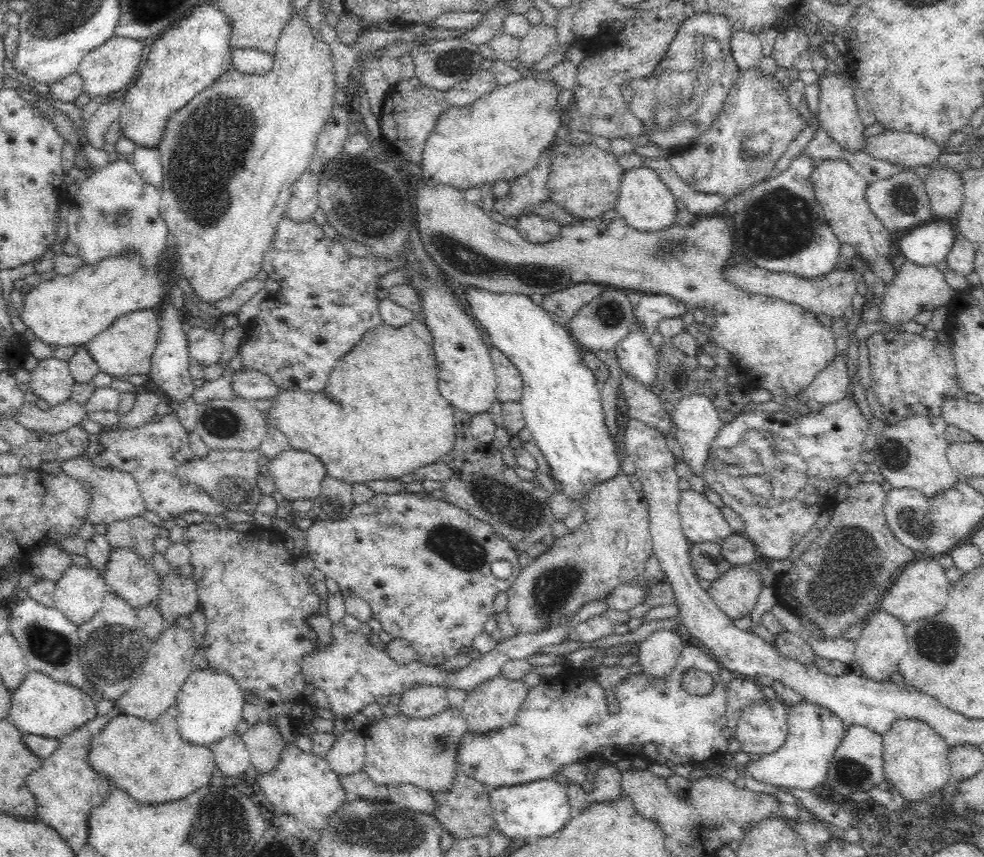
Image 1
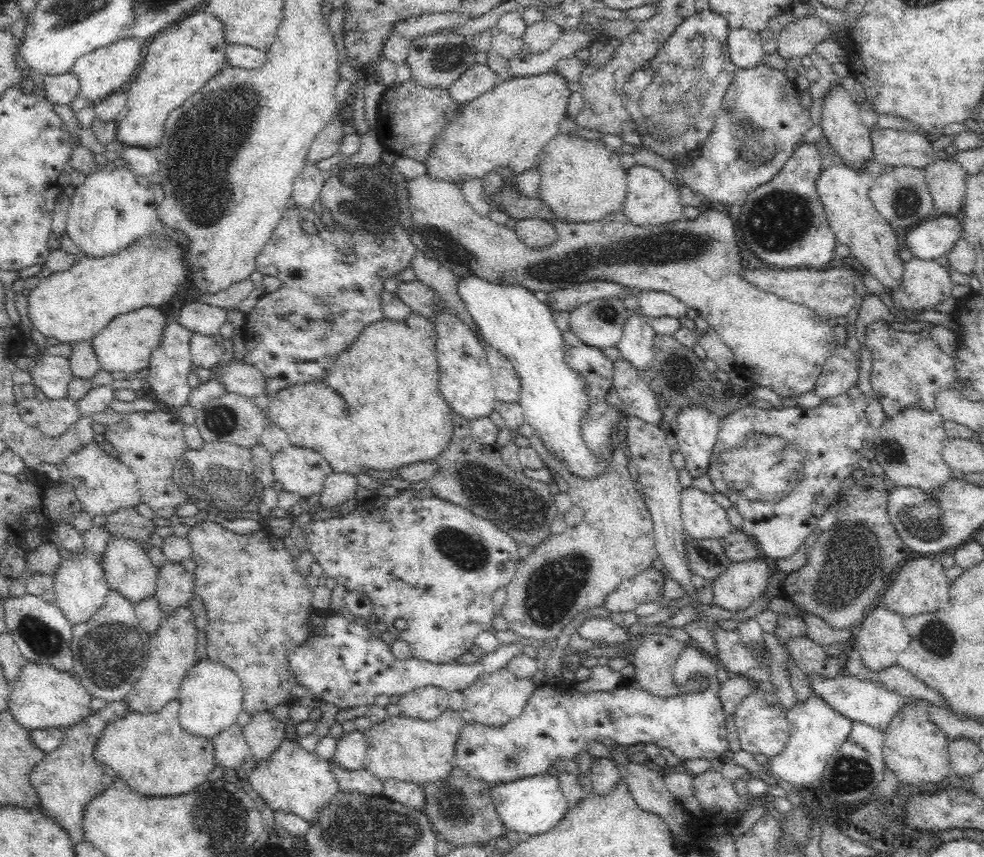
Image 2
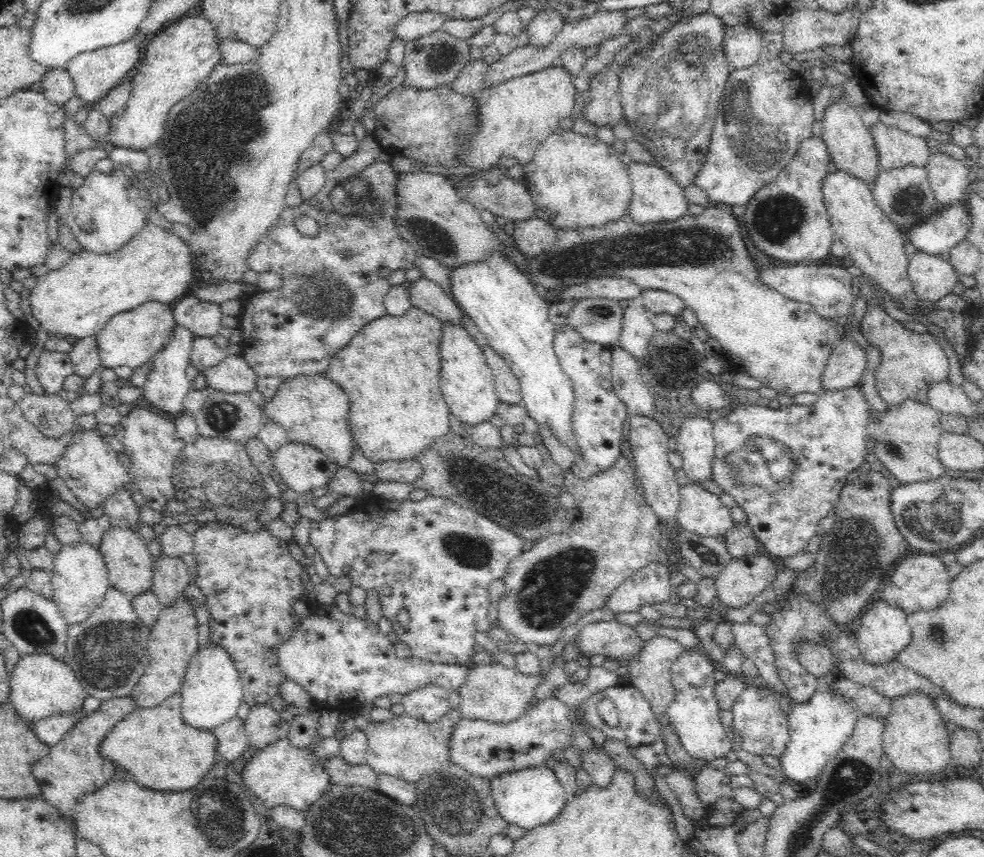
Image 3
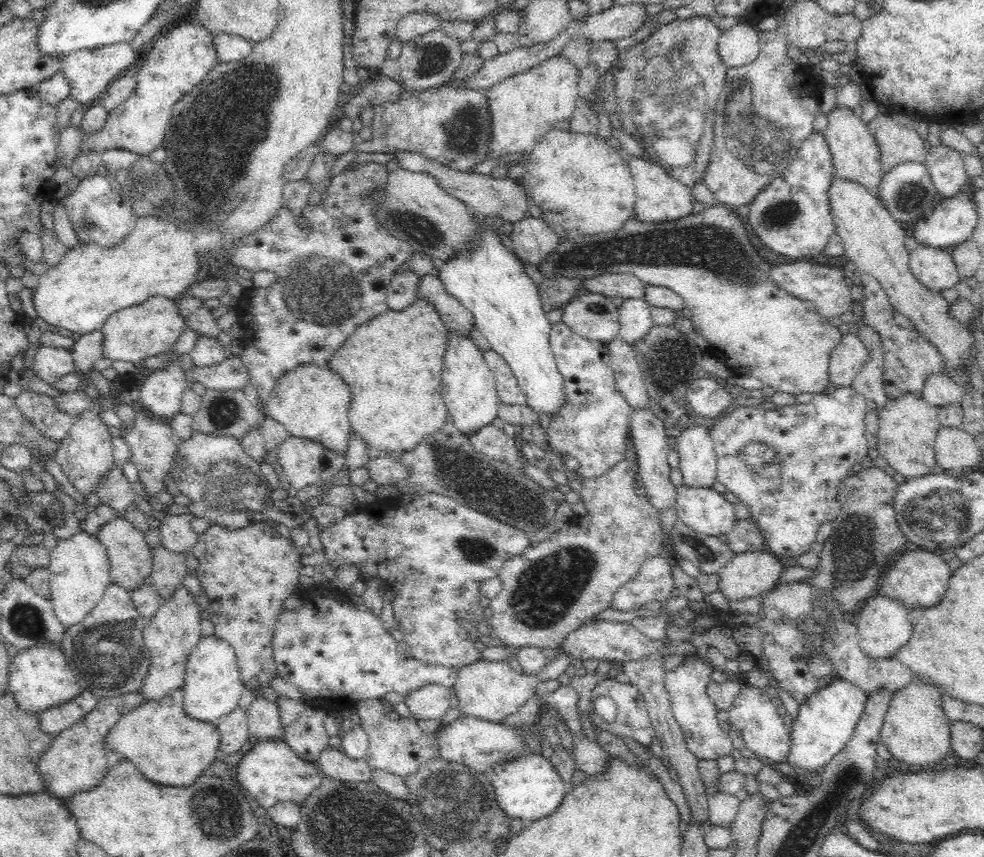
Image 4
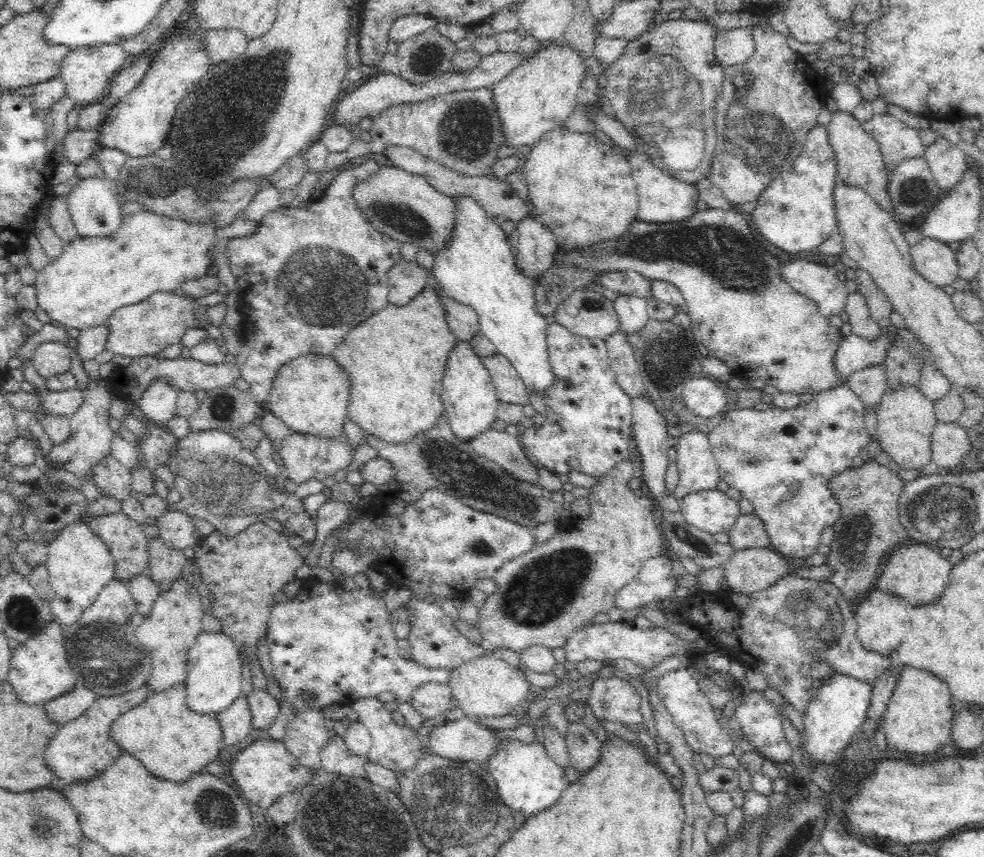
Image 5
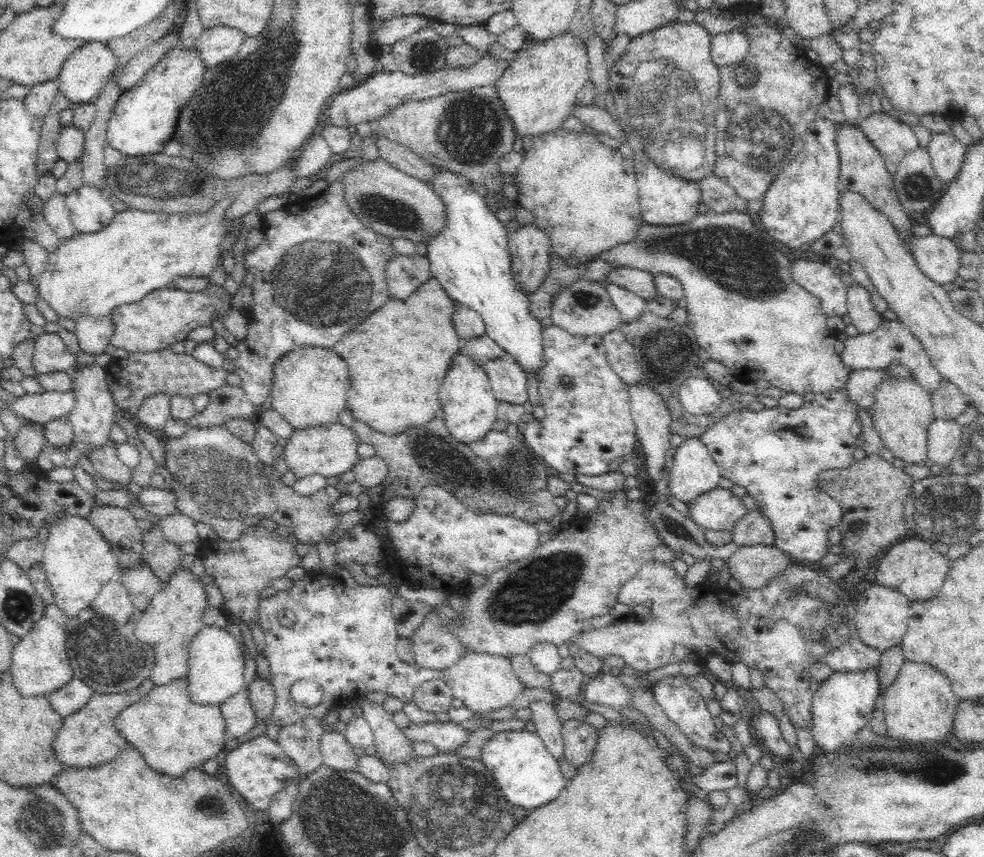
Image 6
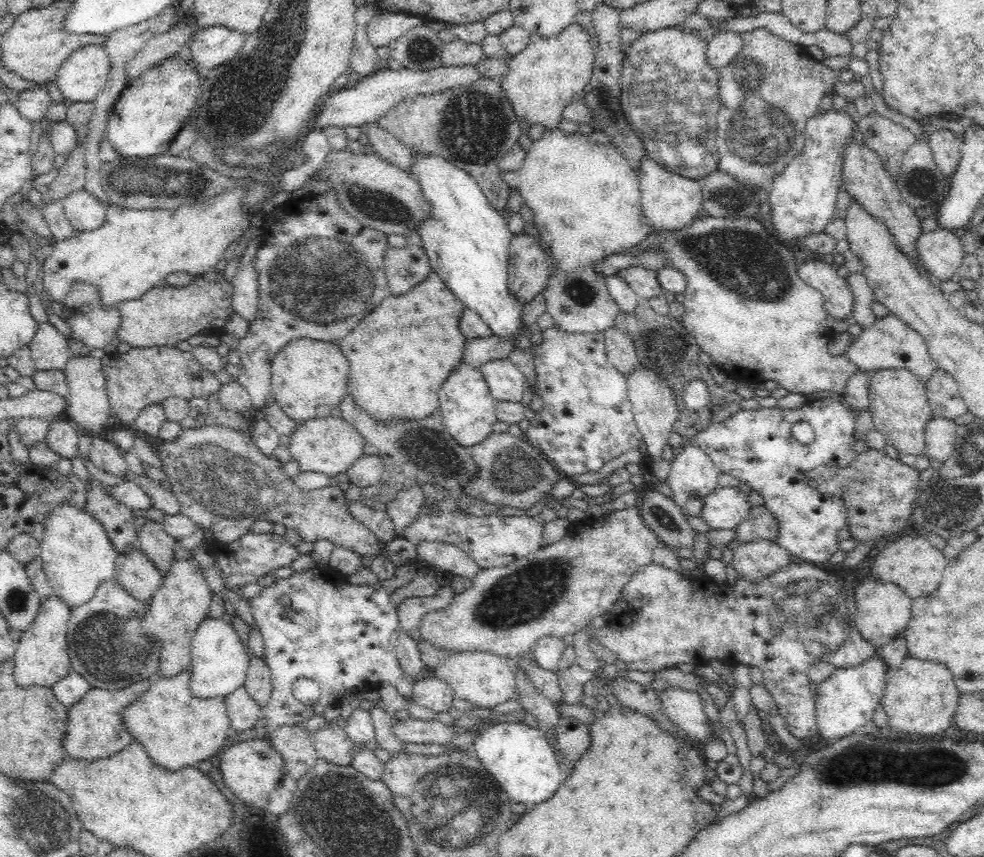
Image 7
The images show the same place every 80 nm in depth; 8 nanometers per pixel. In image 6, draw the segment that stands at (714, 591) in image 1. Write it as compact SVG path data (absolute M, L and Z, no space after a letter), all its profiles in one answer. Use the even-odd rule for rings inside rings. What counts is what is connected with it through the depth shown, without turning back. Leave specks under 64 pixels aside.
M773 545L739 547L727 561L731 576L744 589L760 589L792 565L792 558Z

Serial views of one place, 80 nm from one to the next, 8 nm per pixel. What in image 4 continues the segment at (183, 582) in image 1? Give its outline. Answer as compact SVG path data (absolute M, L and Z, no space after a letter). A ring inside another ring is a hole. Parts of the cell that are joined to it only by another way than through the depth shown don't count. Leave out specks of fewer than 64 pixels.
M162 545L152 548L151 554L153 566L149 582L162 600L170 599L190 569L190 561L186 554L169 552Z

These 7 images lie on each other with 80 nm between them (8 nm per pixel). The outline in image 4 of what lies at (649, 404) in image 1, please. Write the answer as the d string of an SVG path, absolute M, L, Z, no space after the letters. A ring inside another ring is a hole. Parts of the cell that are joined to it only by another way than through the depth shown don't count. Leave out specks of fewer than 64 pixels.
M621 338L607 343L618 392L633 408L649 408L649 394L643 381L636 353Z

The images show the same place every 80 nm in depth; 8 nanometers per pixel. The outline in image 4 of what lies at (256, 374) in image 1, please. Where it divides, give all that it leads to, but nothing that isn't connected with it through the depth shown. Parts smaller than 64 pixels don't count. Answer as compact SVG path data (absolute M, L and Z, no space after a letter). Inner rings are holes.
M238 356L224 359L218 364L210 366L193 365L191 371L184 371L184 379L190 386L191 382L200 382L207 389L212 390L241 390L248 386L248 369Z

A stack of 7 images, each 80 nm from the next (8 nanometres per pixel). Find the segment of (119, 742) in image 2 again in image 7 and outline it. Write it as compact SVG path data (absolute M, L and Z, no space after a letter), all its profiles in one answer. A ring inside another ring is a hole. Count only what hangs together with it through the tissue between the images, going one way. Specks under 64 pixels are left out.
M190 668L170 676L154 677L150 688L142 698L129 704L122 712L124 726L131 732L158 766L168 770L180 770L184 766L196 766L202 760L217 756L226 747L230 721L223 698L196 698L190 690Z

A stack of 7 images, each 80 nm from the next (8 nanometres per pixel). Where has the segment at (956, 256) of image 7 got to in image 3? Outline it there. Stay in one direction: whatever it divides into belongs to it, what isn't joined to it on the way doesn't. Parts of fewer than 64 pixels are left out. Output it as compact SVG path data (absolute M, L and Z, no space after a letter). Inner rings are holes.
M925 252L912 253L909 256L907 275L912 283L912 290L920 300L936 302L952 293L957 281L957 270L939 254Z

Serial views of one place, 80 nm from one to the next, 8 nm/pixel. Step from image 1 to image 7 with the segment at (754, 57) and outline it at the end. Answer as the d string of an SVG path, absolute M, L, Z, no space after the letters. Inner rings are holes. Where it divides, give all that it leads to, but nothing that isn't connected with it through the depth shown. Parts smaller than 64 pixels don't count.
M722 31L716 33L706 48L708 65L712 69L719 69L729 66L743 48L743 41L739 33Z

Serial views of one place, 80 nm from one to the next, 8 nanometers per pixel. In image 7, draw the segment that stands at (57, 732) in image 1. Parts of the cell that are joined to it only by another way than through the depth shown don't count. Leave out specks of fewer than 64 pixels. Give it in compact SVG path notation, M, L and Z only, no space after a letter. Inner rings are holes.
M55 594L48 598L40 598L40 608L34 622L24 630L15 647L14 676L18 686L47 686L51 688L58 680L66 678L70 672L67 630L71 610L69 606Z

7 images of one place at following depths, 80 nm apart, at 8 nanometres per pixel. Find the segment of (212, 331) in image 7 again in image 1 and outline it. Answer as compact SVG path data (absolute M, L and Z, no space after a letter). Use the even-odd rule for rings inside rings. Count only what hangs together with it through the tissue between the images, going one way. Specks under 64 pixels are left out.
M157 309L135 310L119 316L107 330L96 335L87 342L86 350L97 362L99 369L110 376L126 376L132 374L149 374L151 356L160 335L160 318Z

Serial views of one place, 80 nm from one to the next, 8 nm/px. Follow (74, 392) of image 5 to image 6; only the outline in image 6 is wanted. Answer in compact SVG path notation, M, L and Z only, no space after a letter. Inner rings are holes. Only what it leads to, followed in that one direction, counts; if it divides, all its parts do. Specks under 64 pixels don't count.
M45 391L42 394L30 395L25 393L14 402L3 404L7 409L13 411L16 416L23 416L25 420L36 424L46 424L51 420L65 417L67 418L72 408L74 408L74 393L56 391Z

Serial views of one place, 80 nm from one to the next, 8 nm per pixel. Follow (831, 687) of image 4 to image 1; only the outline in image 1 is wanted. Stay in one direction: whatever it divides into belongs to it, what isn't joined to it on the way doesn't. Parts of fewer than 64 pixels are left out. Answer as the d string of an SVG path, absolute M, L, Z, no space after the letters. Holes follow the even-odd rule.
M804 700L786 709L789 734L784 744L778 750L759 755L758 760L750 761L743 767L743 773L745 777L754 778L770 786L817 790L828 776L828 766L844 738L848 725L827 708Z

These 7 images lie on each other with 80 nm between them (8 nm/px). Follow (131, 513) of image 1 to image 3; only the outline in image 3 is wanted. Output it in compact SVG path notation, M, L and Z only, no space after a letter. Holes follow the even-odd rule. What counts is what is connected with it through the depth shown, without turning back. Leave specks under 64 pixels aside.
M96 426L92 430L85 430L85 428L78 428L76 430L74 440L66 446L64 454L60 456L56 463L56 467L57 474L64 480L66 486L89 509L102 506L106 502L106 498L110 498L114 492L120 492L122 488L130 492L128 484L130 484L131 479L134 481L132 474L128 473L130 471L129 468L120 464L116 451L103 439L103 435L96 431Z

